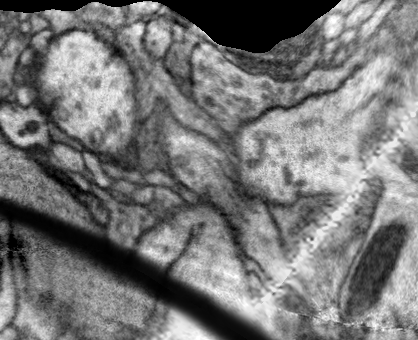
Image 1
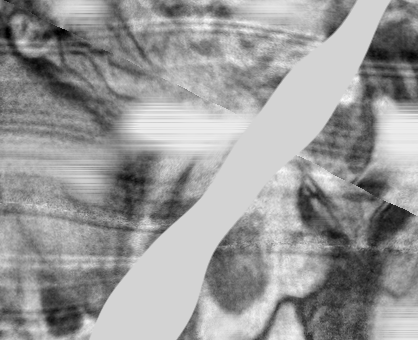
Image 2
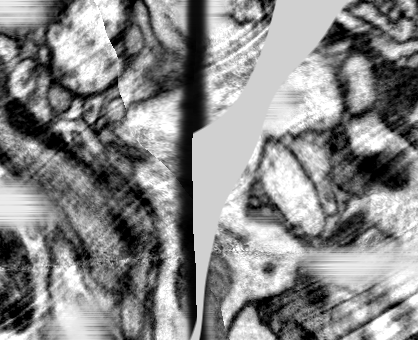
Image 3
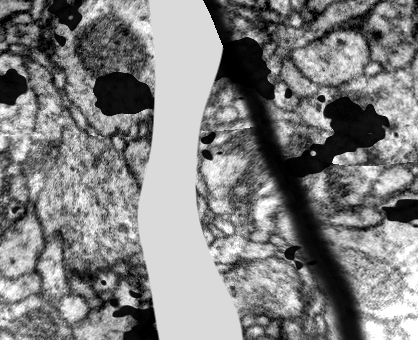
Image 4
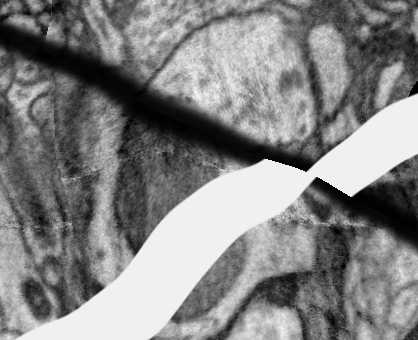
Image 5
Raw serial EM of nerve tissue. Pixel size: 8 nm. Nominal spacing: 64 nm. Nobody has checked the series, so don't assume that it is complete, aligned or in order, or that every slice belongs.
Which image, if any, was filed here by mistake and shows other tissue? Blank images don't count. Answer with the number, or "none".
4

